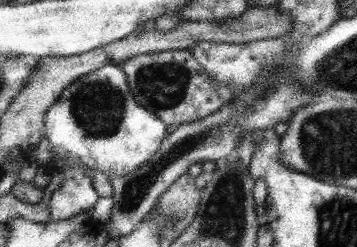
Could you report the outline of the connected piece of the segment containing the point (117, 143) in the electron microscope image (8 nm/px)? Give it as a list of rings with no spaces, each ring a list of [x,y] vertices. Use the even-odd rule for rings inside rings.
[[[105,64],[71,81],[71,84],[61,91],[59,99],[47,108],[43,118],[43,137],[51,146],[53,153],[51,161],[53,159],[63,161],[63,168],[58,171],[48,165],[52,175],[59,172],[63,178],[50,195],[51,200],[48,203],[50,220],[47,220],[47,223],[59,222],[83,211],[91,211],[98,196],[89,173],[97,170],[108,177],[109,175],[131,173],[157,152],[165,136],[167,136],[167,126],[148,110],[139,106],[131,96],[124,72],[120,69],[119,64]]]

